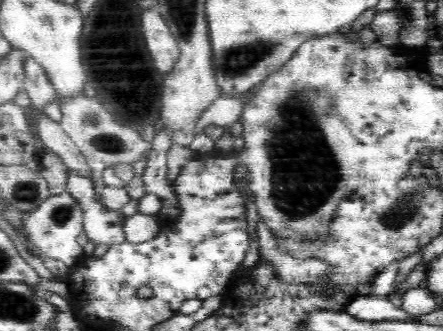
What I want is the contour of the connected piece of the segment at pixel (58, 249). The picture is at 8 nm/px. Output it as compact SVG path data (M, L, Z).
M62 190L57 194L50 194L34 211L34 215L25 217L28 236L38 246L42 256L51 257L72 263L78 261L84 255L84 247L78 244L78 235L84 230L84 208L78 196L74 196L70 190Z

